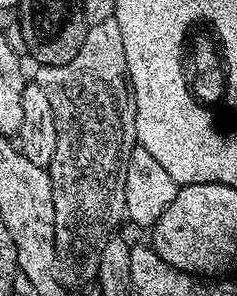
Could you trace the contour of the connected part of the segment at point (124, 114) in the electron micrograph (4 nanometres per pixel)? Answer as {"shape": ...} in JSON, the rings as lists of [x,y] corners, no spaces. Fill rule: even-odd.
{"shape":[[[116,17],[103,20],[103,24],[89,26],[85,32],[83,48],[67,60],[67,64],[58,66],[37,66],[35,80],[39,88],[43,88],[47,100],[51,104],[51,112],[55,112],[55,156],[47,167],[49,179],[51,180],[51,192],[55,200],[55,244],[57,245],[57,256],[62,263],[70,262],[81,274],[86,274],[89,280],[96,279],[97,263],[101,257],[101,249],[108,244],[109,239],[114,237],[117,225],[126,221],[125,213],[125,181],[127,180],[127,160],[131,156],[133,147],[138,145],[137,133],[135,132],[135,108],[133,107],[133,95],[129,85],[129,69],[127,68],[127,52],[123,52],[123,32],[119,32],[119,24]]]}

